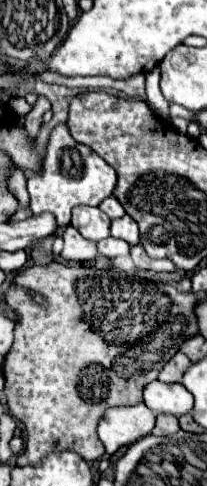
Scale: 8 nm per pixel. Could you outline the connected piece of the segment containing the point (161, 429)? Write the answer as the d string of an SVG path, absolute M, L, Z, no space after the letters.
M158 415L152 435L166 437L166 435L174 435L178 429L180 429L178 427L178 417L174 417L174 415Z

